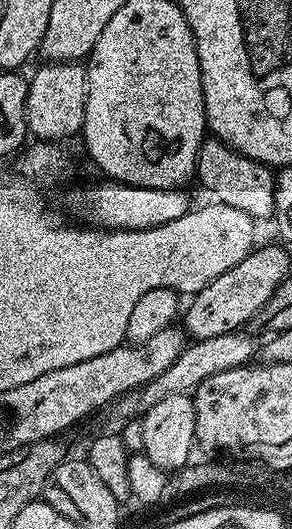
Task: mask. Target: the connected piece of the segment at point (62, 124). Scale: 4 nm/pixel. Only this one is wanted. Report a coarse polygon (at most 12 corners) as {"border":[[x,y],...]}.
{"border":[[41,64],[25,119],[43,142],[81,134],[86,67]]}

